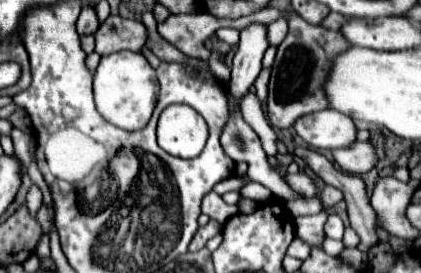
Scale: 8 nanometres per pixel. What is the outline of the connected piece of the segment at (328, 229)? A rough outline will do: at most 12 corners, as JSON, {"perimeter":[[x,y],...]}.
{"perimeter":[[328,215],[326,237],[342,239],[344,223],[338,215]]}

